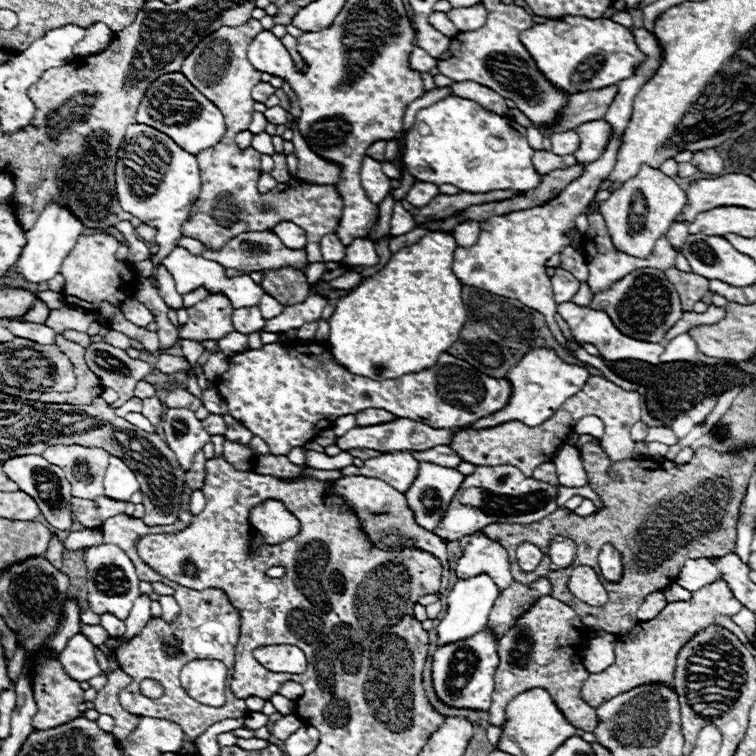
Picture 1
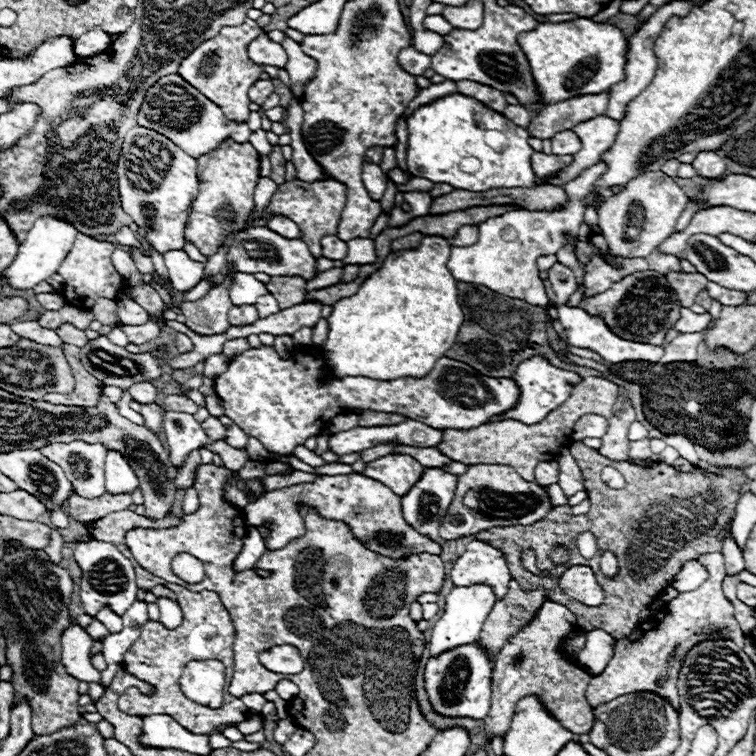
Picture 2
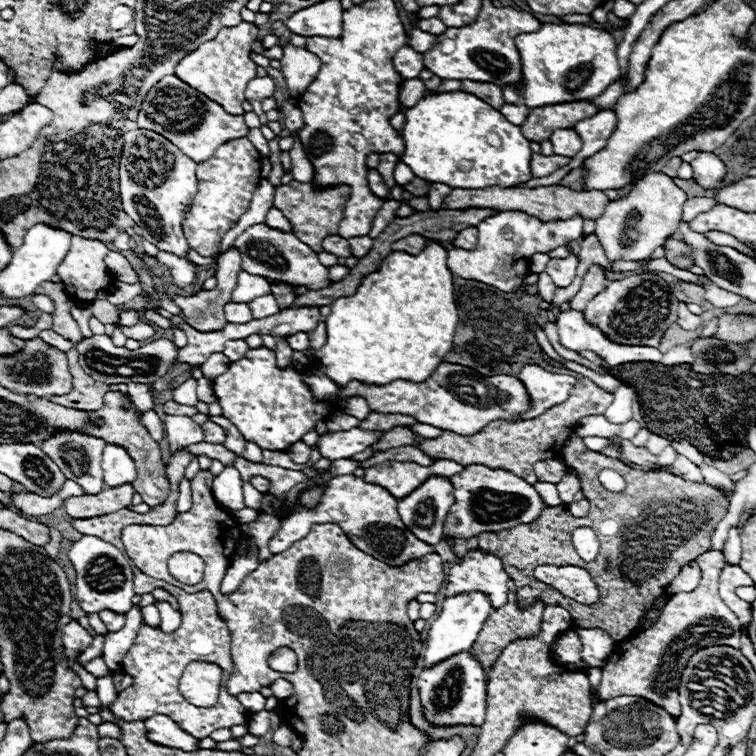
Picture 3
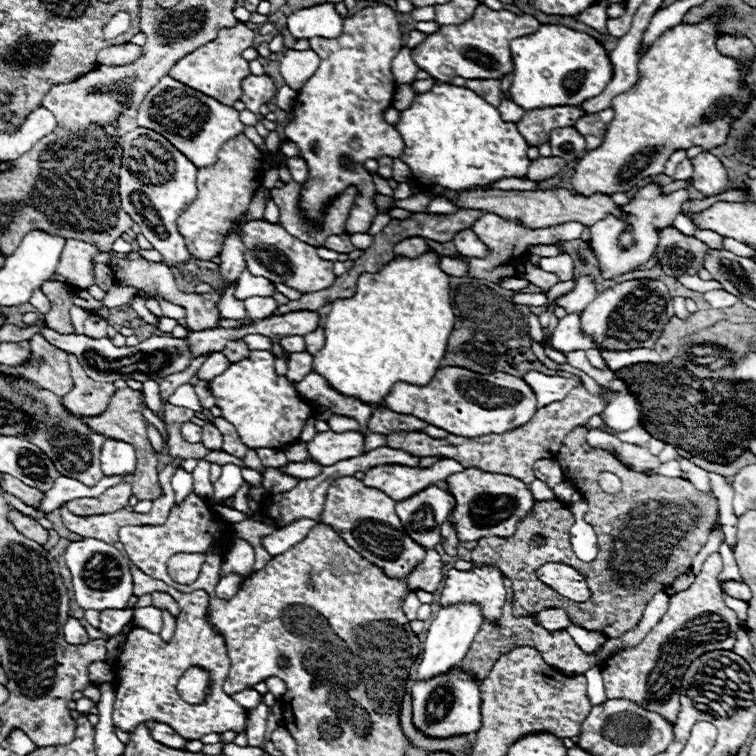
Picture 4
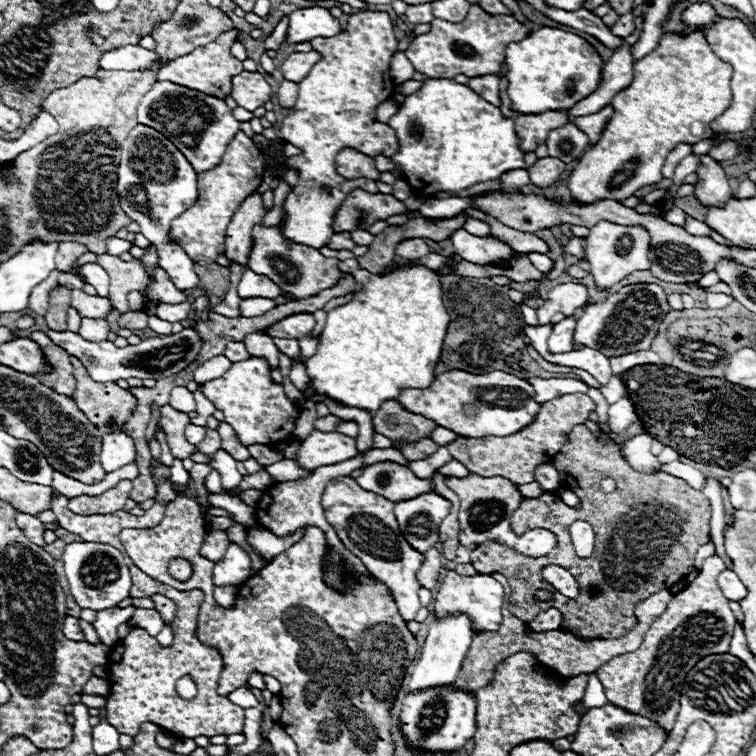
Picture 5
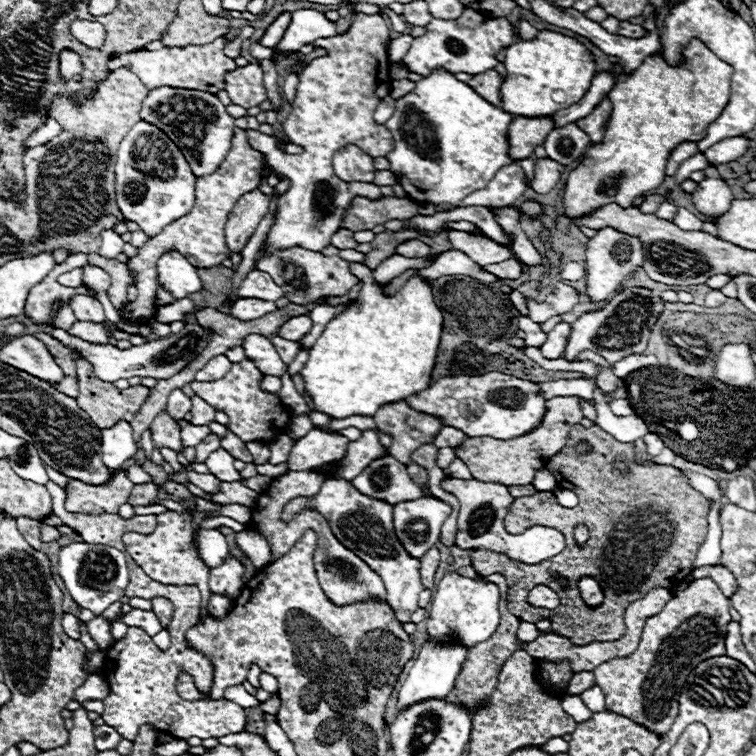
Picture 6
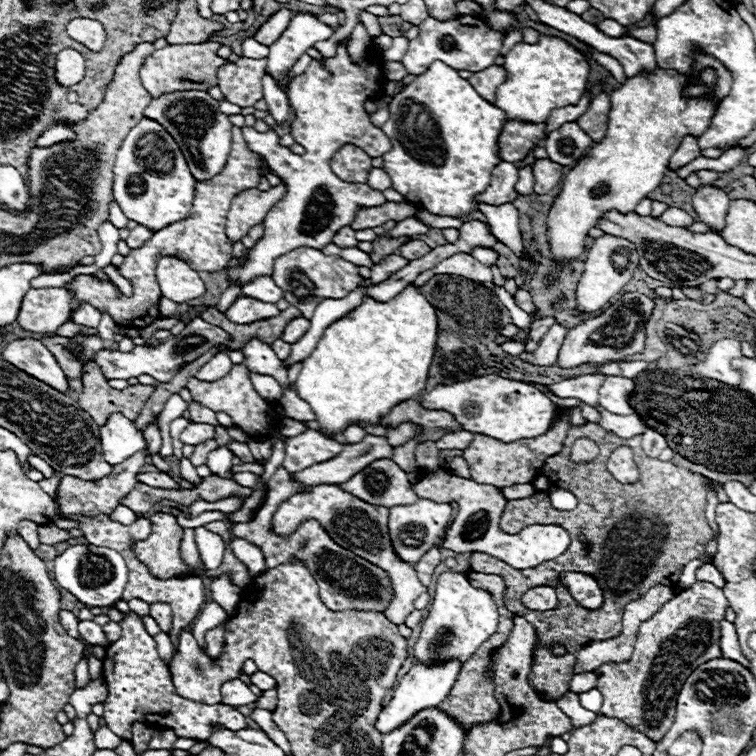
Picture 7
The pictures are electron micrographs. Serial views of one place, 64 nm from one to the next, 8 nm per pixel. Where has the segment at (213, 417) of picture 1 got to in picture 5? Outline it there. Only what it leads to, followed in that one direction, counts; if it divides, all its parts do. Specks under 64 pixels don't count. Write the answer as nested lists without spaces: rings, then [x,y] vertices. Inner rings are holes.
[[[206,428],[206,438],[198,444],[198,450],[202,454],[214,454],[216,450],[220,450],[220,434],[216,430]]]

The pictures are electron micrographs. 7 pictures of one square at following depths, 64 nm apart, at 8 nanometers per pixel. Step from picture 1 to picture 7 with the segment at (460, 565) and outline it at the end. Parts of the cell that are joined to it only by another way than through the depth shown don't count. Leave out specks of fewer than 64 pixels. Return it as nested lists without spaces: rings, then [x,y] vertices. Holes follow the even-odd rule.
[[[444,572],[436,580],[434,600],[428,616],[422,622],[422,632],[412,648],[412,666],[416,662],[438,664],[448,660],[460,660],[462,664],[476,652],[476,648],[496,632],[498,612],[488,592],[474,588],[460,572]]]

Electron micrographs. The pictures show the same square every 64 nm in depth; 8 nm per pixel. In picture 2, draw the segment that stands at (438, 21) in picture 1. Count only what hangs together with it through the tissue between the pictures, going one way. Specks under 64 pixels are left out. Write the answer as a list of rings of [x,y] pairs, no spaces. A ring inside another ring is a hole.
[[[426,16],[424,18],[424,28],[426,30],[432,30],[436,34],[448,34],[448,30],[452,30],[452,26],[448,22],[444,22],[442,16]]]

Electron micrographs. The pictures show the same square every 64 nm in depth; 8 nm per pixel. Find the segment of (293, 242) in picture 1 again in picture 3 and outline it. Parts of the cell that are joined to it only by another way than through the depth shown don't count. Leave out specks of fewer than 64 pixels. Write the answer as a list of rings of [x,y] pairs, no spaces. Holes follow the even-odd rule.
[[[270,208],[268,210],[268,214],[266,214],[266,224],[270,226],[270,228],[280,228],[280,230],[290,230],[290,222],[280,214],[280,210],[278,208]]]

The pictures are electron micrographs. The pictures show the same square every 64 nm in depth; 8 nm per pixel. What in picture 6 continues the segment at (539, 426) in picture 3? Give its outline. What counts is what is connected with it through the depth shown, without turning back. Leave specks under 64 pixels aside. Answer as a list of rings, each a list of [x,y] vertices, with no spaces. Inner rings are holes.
[[[576,396],[548,400],[546,418],[542,420],[540,428],[536,432],[530,432],[528,436],[520,436],[520,438],[512,438],[512,440],[496,440],[490,436],[468,438],[460,448],[456,448],[458,458],[462,458],[468,464],[472,476],[480,482],[496,482],[496,484],[512,486],[508,490],[514,498],[534,496],[538,490],[534,486],[524,486],[524,484],[532,484],[534,474],[544,466],[544,462],[564,448],[564,444],[568,440],[568,430],[584,418],[580,412],[578,400],[580,398],[576,398]],[[424,444],[424,446],[420,446],[420,448],[414,450],[412,460],[414,460],[416,464],[420,464],[422,468],[426,468],[428,464],[434,464],[436,454],[438,454],[438,448],[436,448],[434,444]]]

